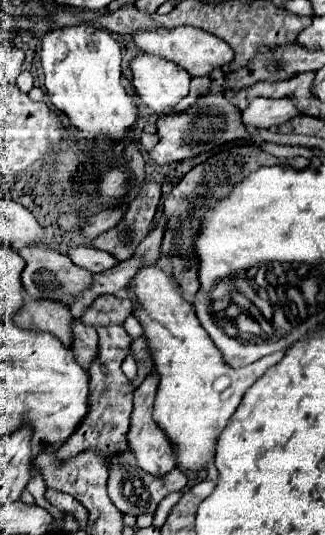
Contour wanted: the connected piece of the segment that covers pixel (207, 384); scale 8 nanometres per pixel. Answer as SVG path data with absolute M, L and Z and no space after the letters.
M146 266L134 276L130 286L138 296L136 316L142 322L144 336L148 338L148 348L154 356L156 372L160 374L160 384L154 402L154 420L176 446L176 464L180 468L206 468L214 452L214 440L228 424L244 392L268 368L276 366L276 362L284 358L286 350L274 352L254 364L232 370L224 364L220 350L216 350L206 330L200 326L192 304L176 292L174 284L170 282L164 270L160 270L158 266Z

